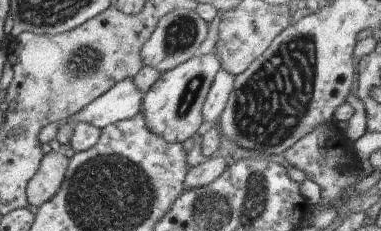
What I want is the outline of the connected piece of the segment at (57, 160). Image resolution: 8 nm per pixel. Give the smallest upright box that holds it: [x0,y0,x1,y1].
[25,151,69,208]

